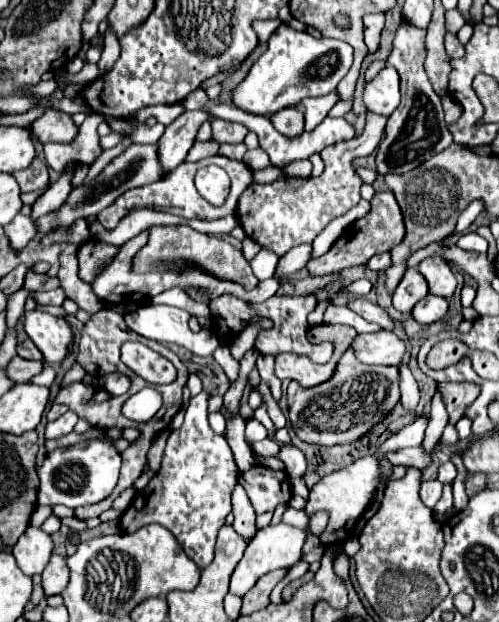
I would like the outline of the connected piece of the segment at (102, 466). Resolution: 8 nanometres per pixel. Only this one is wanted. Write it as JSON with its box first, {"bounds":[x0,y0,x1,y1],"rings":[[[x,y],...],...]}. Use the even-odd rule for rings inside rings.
{"bounds":[38,429,120,509],"rings":[[[110,429],[110,439],[88,439],[70,447],[56,449],[46,455],[42,467],[38,469],[40,487],[38,487],[38,503],[40,505],[66,505],[76,509],[80,505],[92,505],[106,499],[116,483],[120,473],[120,453],[114,441],[120,439],[118,429]]]}

